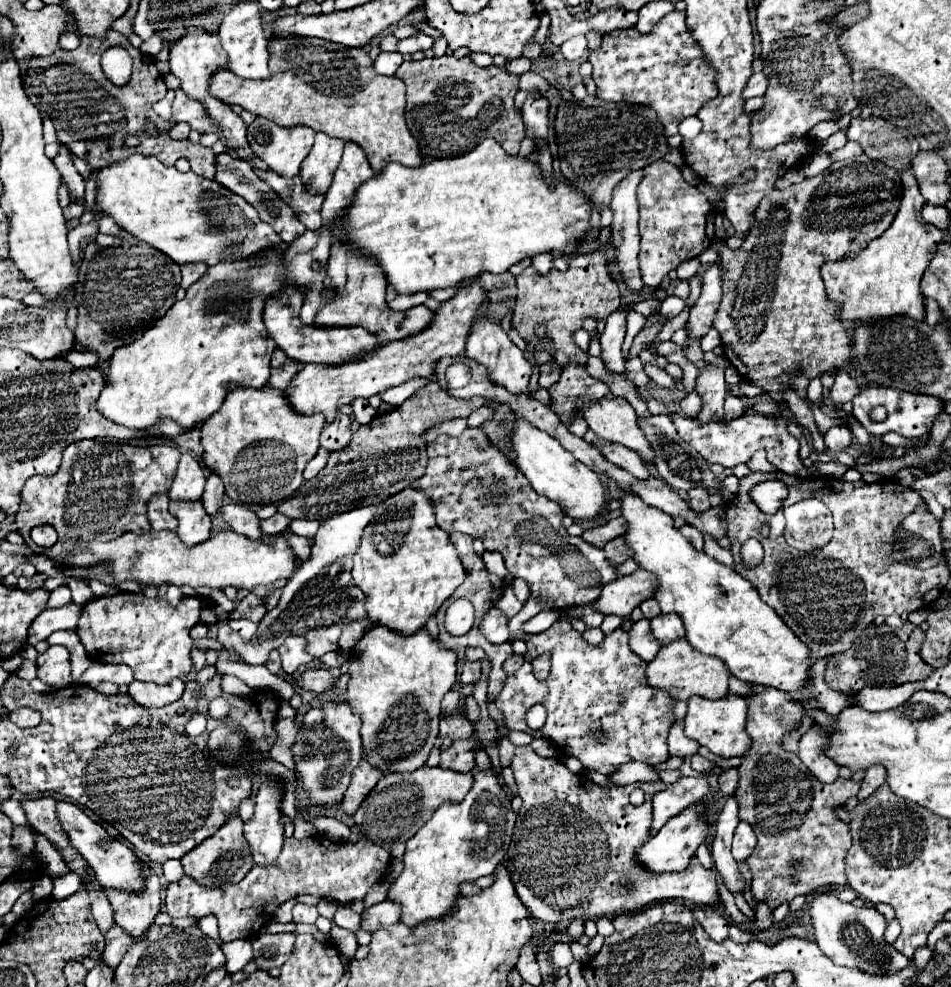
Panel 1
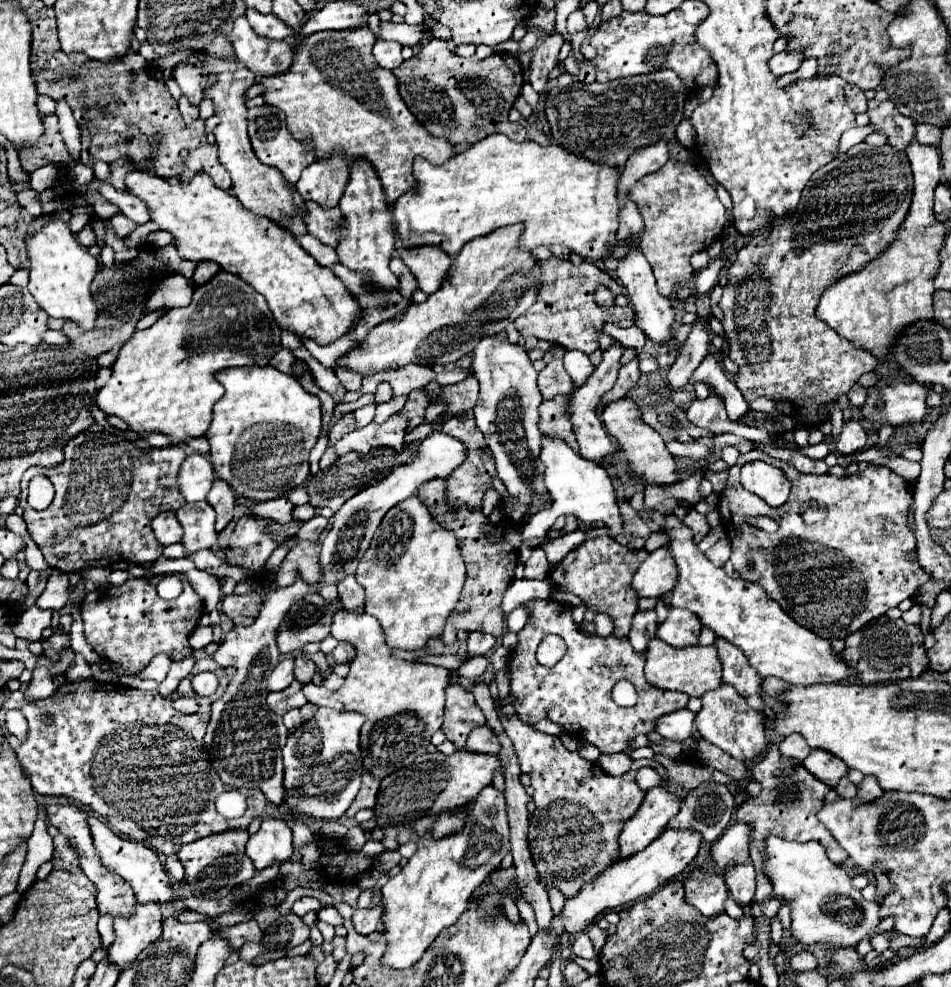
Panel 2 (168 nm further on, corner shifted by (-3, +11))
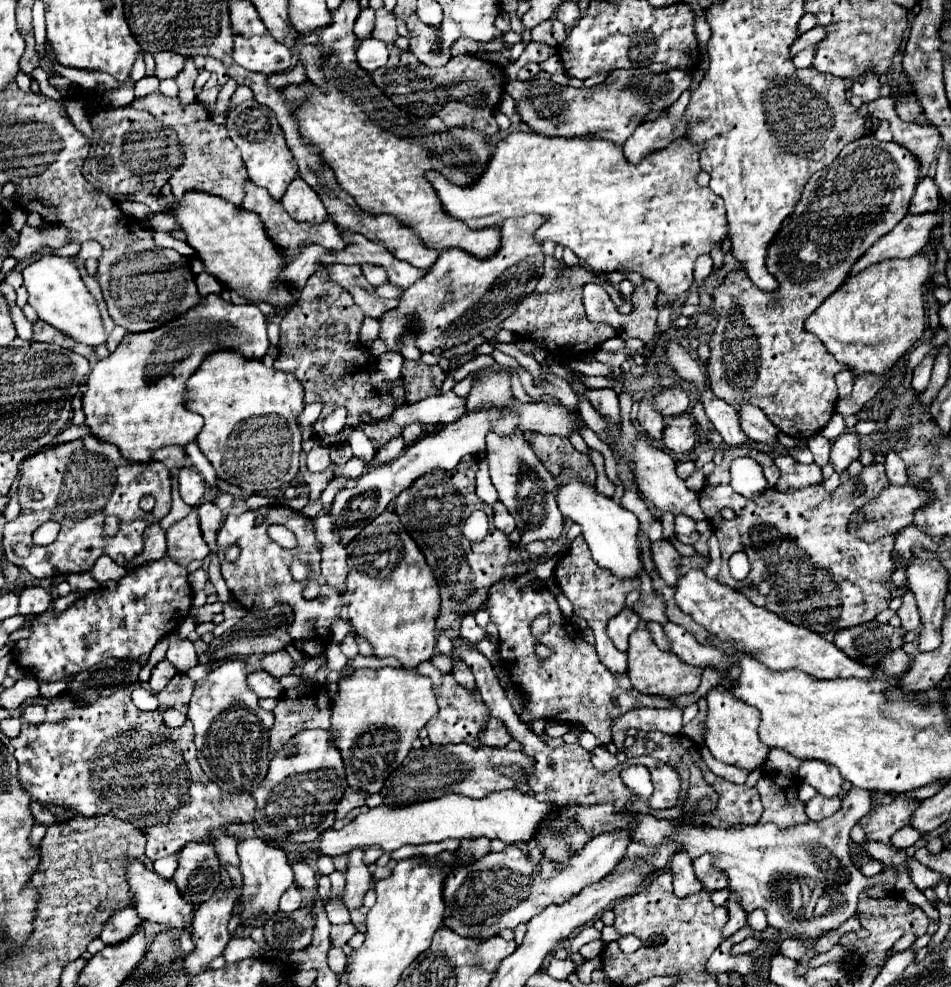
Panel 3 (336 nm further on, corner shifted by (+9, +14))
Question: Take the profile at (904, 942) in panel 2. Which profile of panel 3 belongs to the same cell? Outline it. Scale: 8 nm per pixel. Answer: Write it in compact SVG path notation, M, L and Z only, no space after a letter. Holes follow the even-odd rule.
M862 892L860 902L858 902L858 910L856 910L856 918L860 920L862 928L868 928L870 936L866 940L858 940L858 936L854 932L848 932L840 938L840 944L850 950L846 962L852 966L880 966L880 964L884 964L886 956L892 950L896 940L900 940L906 932L912 932L920 937L926 934L928 924L930 924L928 916L918 906L906 902L898 894L872 898L866 892Z

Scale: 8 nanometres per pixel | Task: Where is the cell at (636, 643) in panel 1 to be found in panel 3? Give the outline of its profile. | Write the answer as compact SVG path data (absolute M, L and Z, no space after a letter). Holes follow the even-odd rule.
M624 608L618 616L614 616L608 622L606 632L608 632L610 640L614 642L614 646L620 652L626 652L628 650L628 636L638 628L638 624L640 624L640 618L632 610L628 610L628 608Z

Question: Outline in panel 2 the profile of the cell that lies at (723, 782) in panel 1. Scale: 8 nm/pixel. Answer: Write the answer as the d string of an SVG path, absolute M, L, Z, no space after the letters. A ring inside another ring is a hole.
M700 783L692 789L682 809L670 819L668 827L700 831L704 841L716 841L728 827L734 811L734 797L726 785Z

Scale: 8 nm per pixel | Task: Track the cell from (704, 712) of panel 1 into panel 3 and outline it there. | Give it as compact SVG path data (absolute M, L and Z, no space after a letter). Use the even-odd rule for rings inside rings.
M716 686L714 690L710 690L706 694L708 700L708 718L706 718L706 746L712 752L712 756L724 764L732 764L738 768L744 768L748 772L760 768L766 758L770 748L764 746L758 738L758 724L760 724L760 716L756 712L756 708L744 704L742 700L734 698L728 688L724 686Z

